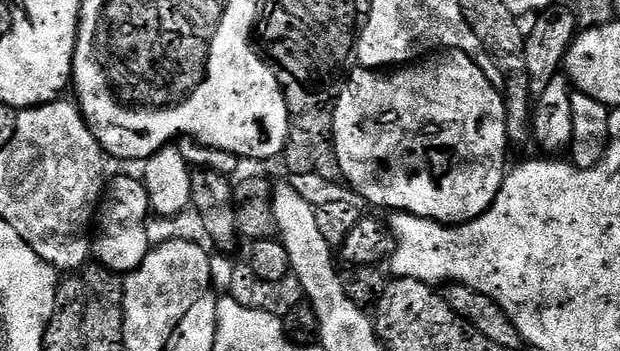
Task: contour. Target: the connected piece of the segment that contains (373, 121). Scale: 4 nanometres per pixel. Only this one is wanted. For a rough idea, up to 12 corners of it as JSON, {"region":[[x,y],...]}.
{"region":[[465,52],[353,67],[332,113],[376,208],[476,220],[506,175],[501,89]]}

